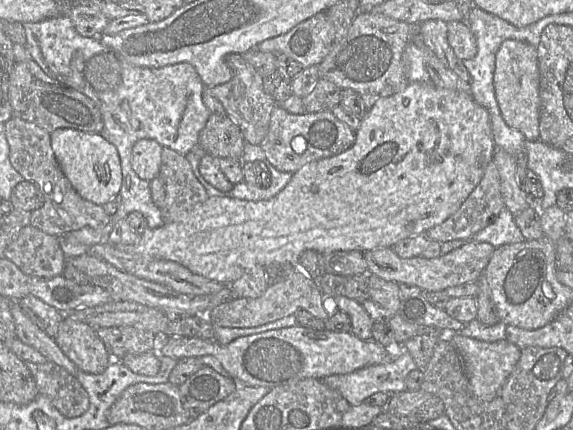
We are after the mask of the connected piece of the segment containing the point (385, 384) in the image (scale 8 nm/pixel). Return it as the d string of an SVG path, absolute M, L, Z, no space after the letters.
M395 344L386 348L394 357L394 360L390 363L371 365L349 374L331 375L320 380L329 388L338 391L351 406L362 404L366 398L378 392L394 394L406 391L406 377L411 371L417 369L417 365L404 346Z

